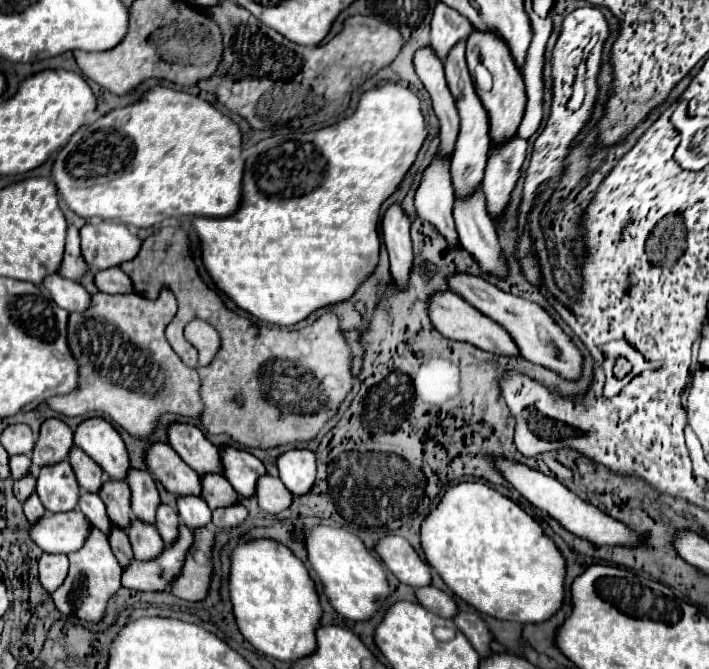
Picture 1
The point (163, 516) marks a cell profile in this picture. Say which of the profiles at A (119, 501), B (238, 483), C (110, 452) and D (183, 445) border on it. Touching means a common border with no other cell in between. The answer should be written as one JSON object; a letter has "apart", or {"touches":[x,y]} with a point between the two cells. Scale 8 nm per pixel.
{"A":"apart","B":"apart","C":"apart","D":"apart"}

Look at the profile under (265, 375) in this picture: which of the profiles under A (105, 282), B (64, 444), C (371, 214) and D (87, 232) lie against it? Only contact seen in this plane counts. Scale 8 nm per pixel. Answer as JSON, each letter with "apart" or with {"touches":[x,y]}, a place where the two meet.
{"A":{"touches":[129,276]},"B":"apart","C":{"touches":[273,325]},"D":{"touches":[133,257]}}

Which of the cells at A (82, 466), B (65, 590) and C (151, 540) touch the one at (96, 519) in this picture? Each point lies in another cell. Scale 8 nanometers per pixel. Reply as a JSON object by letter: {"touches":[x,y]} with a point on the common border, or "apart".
{"A":{"touches":[90,491]},"B":{"touches":[99,529]},"C":"apart"}

